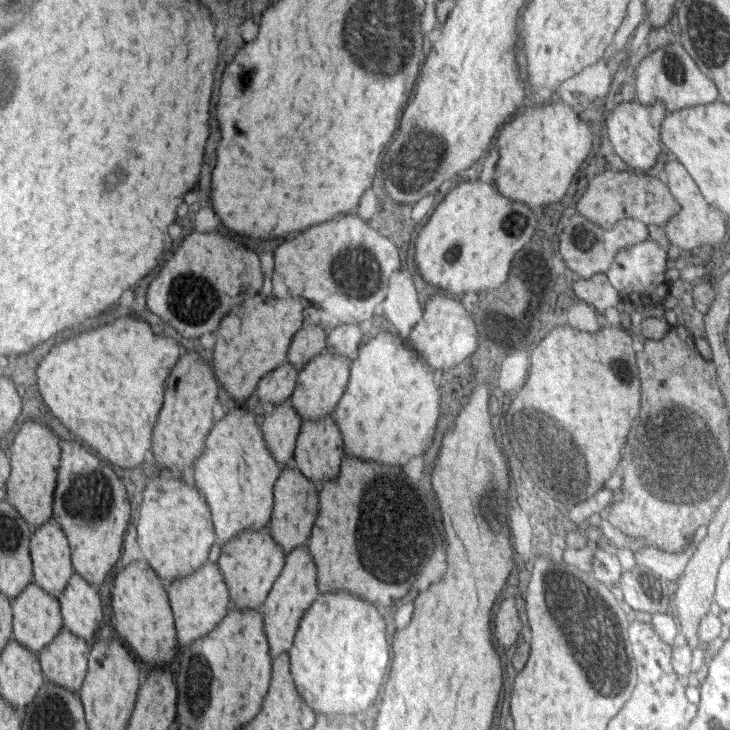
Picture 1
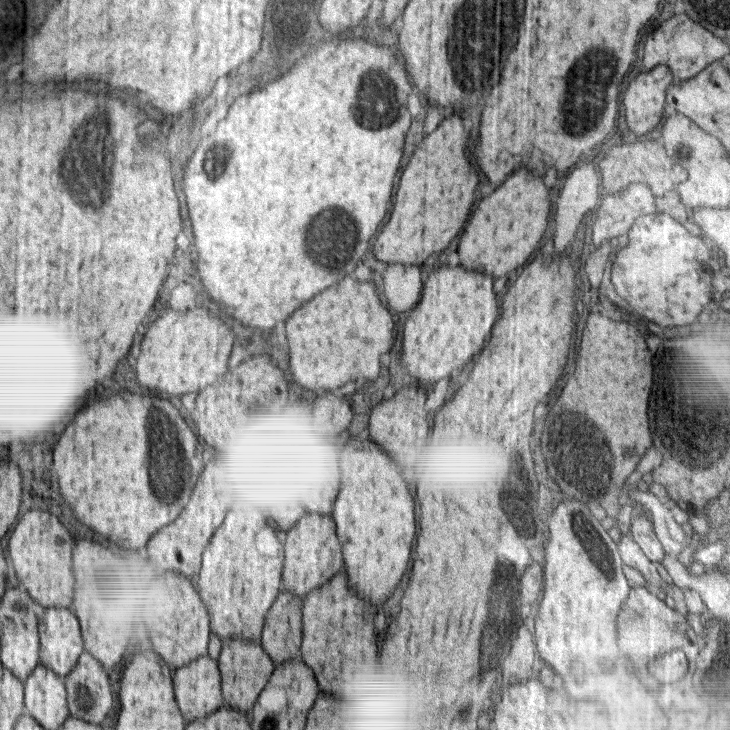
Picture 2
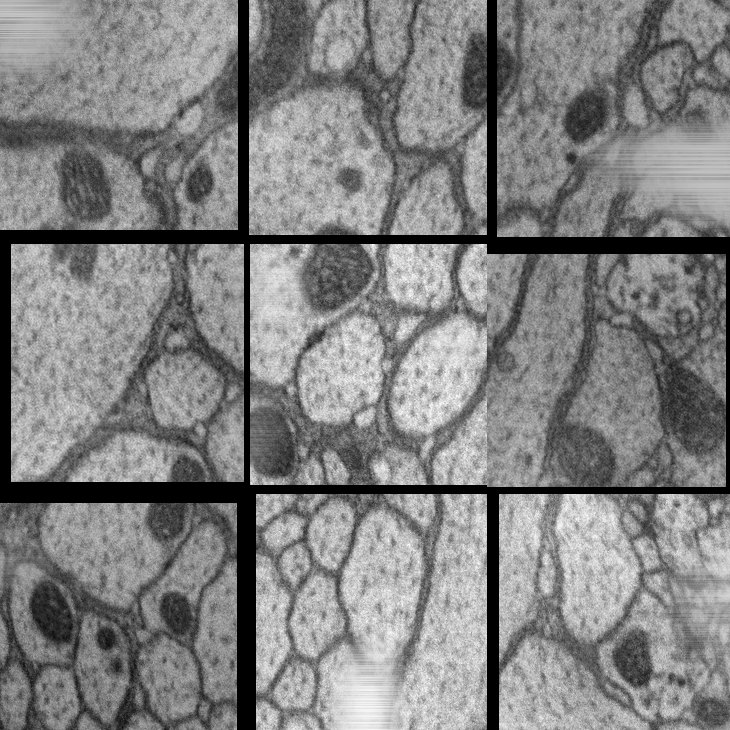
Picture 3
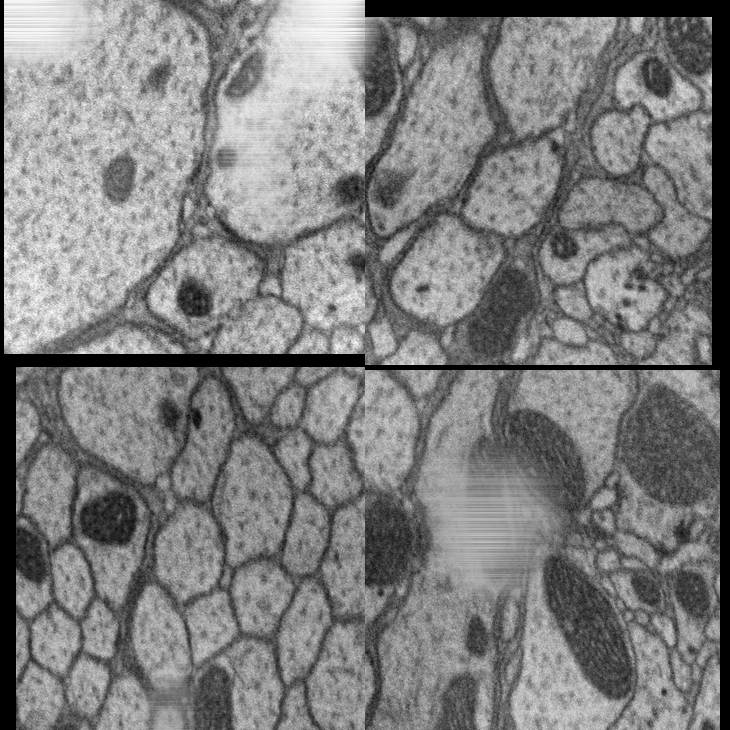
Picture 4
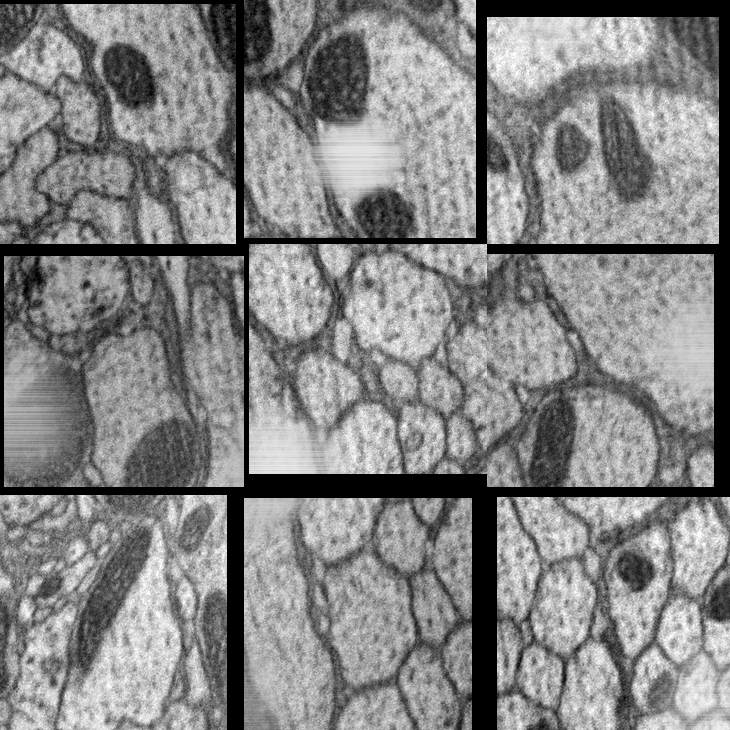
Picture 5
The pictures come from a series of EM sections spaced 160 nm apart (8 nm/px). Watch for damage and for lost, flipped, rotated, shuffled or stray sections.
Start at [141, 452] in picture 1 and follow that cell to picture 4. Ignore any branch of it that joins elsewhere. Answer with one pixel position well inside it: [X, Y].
[131, 407]

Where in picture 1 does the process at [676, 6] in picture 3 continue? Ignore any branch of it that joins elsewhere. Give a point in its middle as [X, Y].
[668, 74]

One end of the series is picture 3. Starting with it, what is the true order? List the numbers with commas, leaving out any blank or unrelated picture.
3, 2, 5, 4, 1

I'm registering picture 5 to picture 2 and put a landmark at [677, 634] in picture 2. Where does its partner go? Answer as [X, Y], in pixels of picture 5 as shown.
[35, 641]

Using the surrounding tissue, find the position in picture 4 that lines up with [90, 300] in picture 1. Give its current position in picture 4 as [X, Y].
[94, 288]

